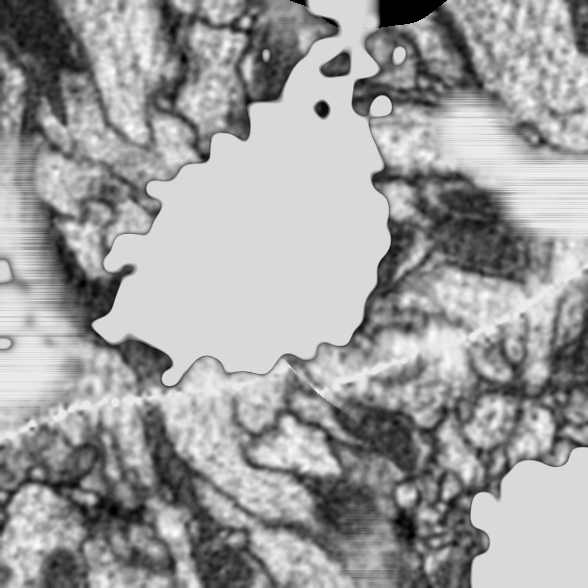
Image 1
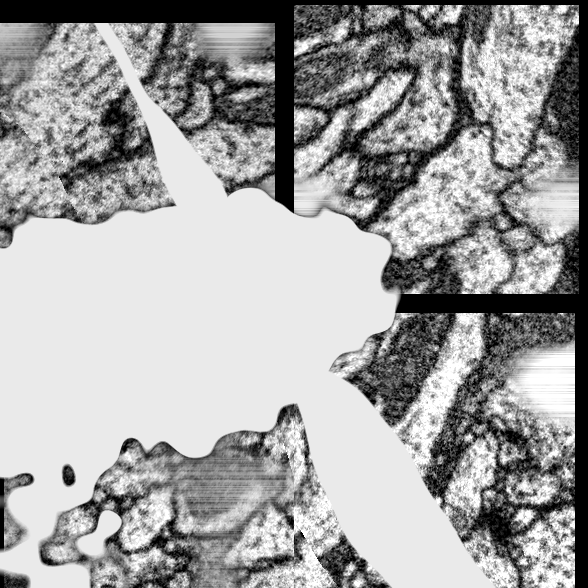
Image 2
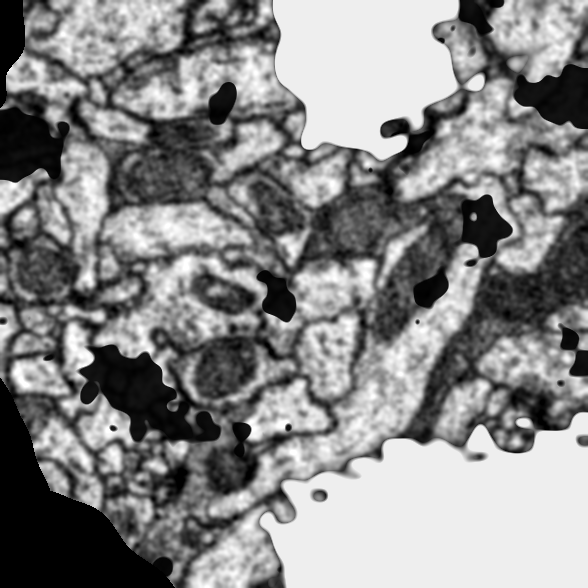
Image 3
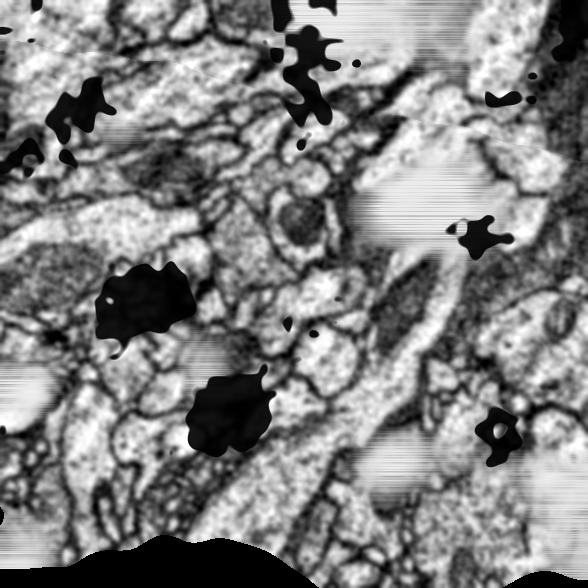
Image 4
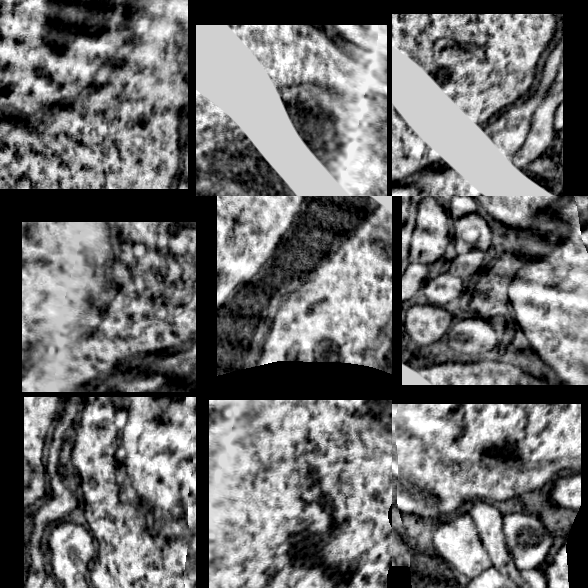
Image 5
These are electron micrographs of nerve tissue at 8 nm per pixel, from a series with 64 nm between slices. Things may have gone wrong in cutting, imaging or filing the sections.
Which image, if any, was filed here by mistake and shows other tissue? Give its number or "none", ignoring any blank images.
5

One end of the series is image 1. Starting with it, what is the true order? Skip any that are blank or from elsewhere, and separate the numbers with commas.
1, 3, 2, 4

